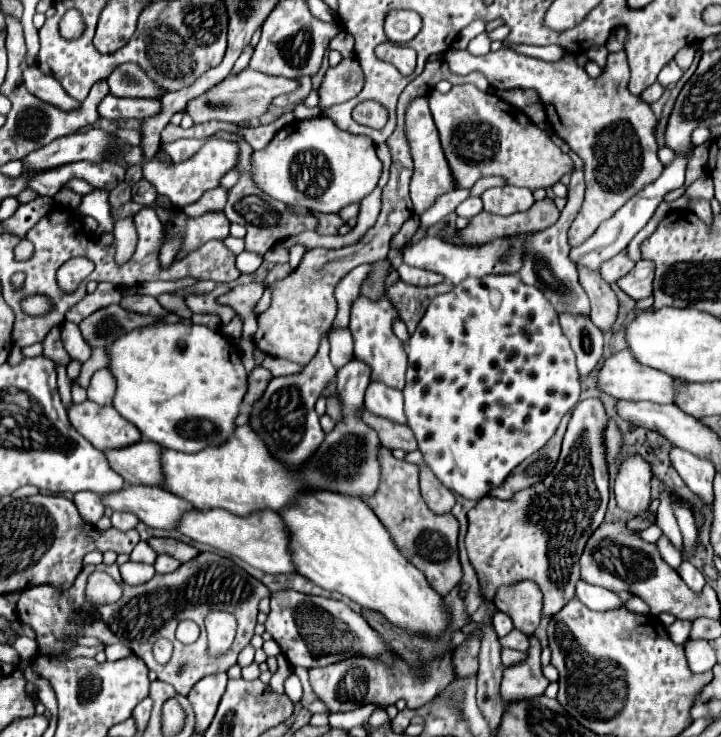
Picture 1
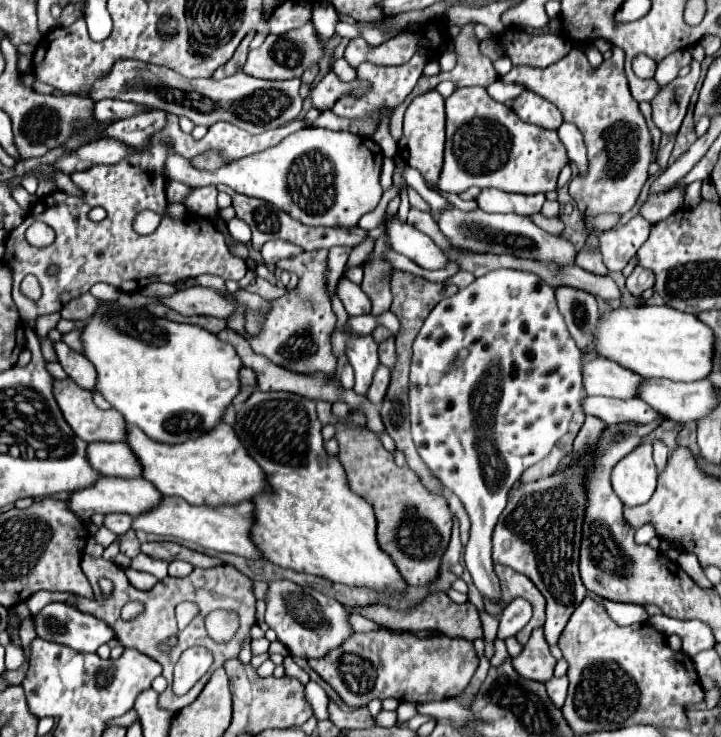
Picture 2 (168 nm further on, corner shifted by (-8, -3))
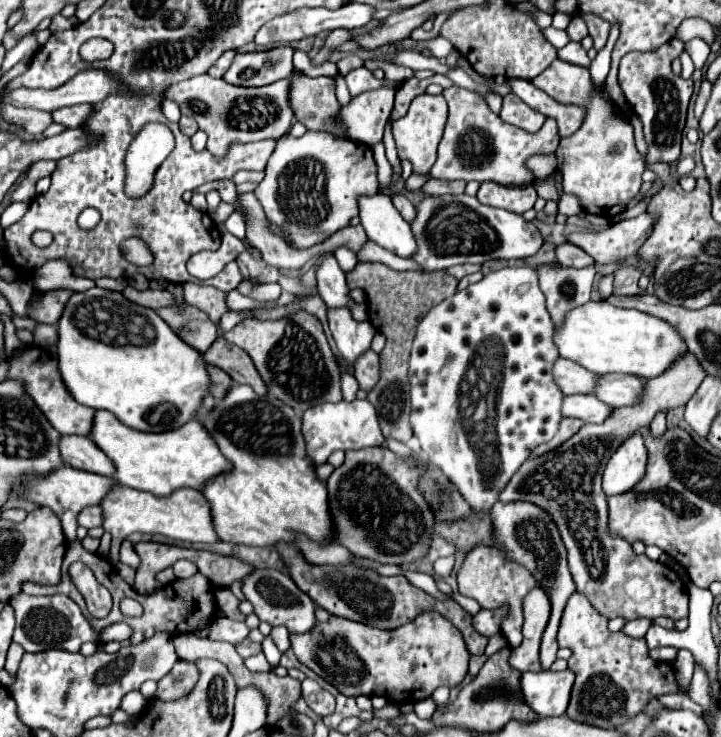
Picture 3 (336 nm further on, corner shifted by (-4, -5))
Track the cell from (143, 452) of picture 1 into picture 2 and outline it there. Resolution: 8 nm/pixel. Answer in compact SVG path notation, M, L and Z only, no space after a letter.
M94 441L86 447L88 463L102 475L110 477L140 477L140 465L136 465L136 457L128 453L128 445L120 443L102 443Z

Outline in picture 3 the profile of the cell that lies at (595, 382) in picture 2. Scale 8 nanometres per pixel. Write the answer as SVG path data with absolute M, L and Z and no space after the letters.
M558 359L552 373L558 387L564 391L564 395L594 393L596 381L600 381L600 375L596 375L594 371L588 371L586 367L578 367L578 363L572 363L568 359Z

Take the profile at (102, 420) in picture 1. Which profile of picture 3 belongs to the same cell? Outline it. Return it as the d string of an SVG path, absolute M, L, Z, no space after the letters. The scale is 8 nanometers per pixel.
M28 345L22 349L22 355L12 359L12 367L8 373L8 379L20 379L26 385L26 391L34 399L34 403L44 411L48 421L56 431L62 435L84 435L88 437L88 431L92 431L92 415L96 413L92 407L84 407L68 395L68 389L64 387L64 381L60 379L60 371L56 367L56 359L44 351L42 347Z

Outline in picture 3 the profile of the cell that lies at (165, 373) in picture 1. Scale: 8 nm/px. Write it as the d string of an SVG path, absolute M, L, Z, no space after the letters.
M92 287L84 293L74 293L58 321L56 347L60 375L70 395L86 407L114 413L124 425L136 431L172 431L192 421L212 383L208 363L204 363L204 357L194 347L182 343L152 309L128 301L118 291Z

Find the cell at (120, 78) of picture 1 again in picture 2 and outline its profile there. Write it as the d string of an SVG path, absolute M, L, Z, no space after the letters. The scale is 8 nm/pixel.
M118 59L108 75L94 81L88 97L92 101L112 97L138 105L150 105L174 113L178 117L184 115L192 119L196 125L206 125L206 127L212 127L218 121L226 121L248 133L258 135L280 127L280 123L290 123L300 115L302 99L298 95L298 87L300 79L266 81L266 79L248 77L244 71L234 73L232 77L224 77L220 81L212 77L186 79L168 67L158 67L132 59Z

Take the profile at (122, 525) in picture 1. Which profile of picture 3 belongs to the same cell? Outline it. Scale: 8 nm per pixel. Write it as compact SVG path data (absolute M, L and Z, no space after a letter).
M86 507L80 513L80 525L90 529L90 527L102 527L104 525L104 513L100 511L100 507Z

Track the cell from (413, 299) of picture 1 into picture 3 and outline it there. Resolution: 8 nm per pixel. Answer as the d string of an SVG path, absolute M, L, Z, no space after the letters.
M358 263L354 271L346 275L350 287L360 287L368 295L370 323L386 335L386 347L380 353L380 381L368 393L368 401L376 407L380 429L386 439L406 443L412 437L408 423L410 415L410 393L408 393L408 357L418 321L440 301L452 297L458 287L458 279L444 271L416 273L416 271L394 271L380 263Z

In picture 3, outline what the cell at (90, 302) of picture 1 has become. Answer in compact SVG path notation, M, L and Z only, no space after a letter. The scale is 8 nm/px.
M56 289L56 291L48 291L42 295L42 299L38 303L34 303L34 309L28 311L28 317L40 321L40 323L50 323L54 325L56 319L60 319L60 315L64 313L64 303L72 297L74 291L70 289Z

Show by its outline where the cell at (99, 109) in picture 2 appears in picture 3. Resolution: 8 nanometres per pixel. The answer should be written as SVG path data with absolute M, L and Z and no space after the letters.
M90 103L74 105L74 107L62 107L62 109L56 109L52 113L52 117L54 117L54 123L62 123L66 127L80 127L92 115L92 109L94 109L94 105L90 105Z

